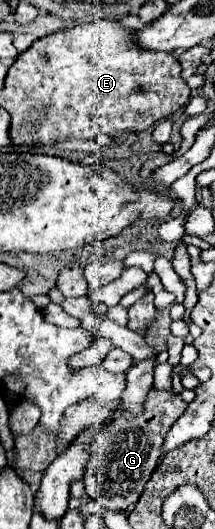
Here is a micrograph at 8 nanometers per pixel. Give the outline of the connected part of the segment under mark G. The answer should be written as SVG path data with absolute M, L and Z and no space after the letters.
M150 390L144 414L140 418L128 418L128 414L122 414L112 422L112 426L106 426L106 430L98 430L98 446L96 442L92 444L92 458L84 476L88 496L102 504L106 510L126 512L130 504L138 502L140 492L144 490L150 474L160 460L160 446L164 434L172 428L176 418L184 414L186 406L188 404L174 392Z

